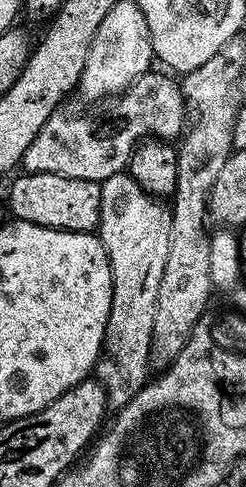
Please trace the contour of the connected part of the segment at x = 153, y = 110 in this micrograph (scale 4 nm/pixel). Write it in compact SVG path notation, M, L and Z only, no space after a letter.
M152 69L137 77L130 87L114 100L115 103L98 119L95 115L70 115L66 109L54 111L45 121L41 133L33 137L33 145L25 149L21 164L24 172L57 173L61 177L81 177L81 181L93 181L102 185L109 177L124 174L128 170L131 154L140 142L148 137L164 141L175 141L182 136L187 123L186 105L183 102L183 88L170 79L170 74Z

